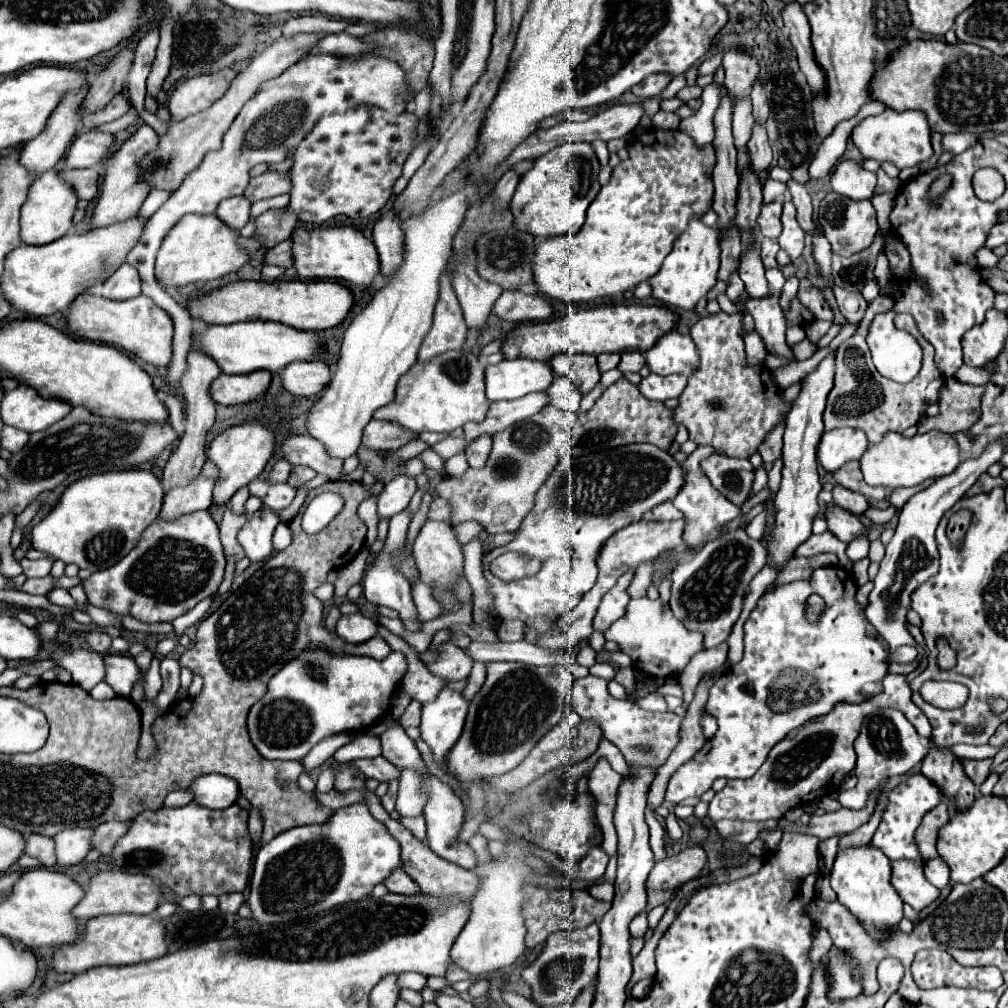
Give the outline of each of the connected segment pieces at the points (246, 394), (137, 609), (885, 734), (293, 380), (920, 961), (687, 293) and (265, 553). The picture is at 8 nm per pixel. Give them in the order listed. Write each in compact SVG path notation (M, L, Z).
M255 370L251 374L241 374L241 376L227 376L221 374L213 380L209 388L209 396L217 404L243 404L249 400L255 400L259 394L267 390L271 382L271 372L269 370Z
M197 510L177 520L161 520L159 516L117 566L91 574L83 580L83 588L93 606L129 614L141 622L171 622L201 600L215 596L223 582L223 570L219 526L207 510Z
M877 710L875 714L863 720L861 734L855 740L855 752L857 752L855 776L859 778L859 782L853 790L839 788L837 800L845 808L853 808L853 810L863 808L867 802L867 794L871 790L877 790L881 782L887 778L907 774L915 764L923 760L927 750L929 750L929 740L919 736L915 726L899 710Z
M323 360L293 362L281 372L283 386L295 396L319 396L331 382L331 366Z
M919 950L911 964L911 972L915 984L925 990L943 985L995 990L1003 984L999 968L965 968L943 950Z
M701 220L689 222L687 230L677 238L671 254L665 258L661 270L649 278L651 298L673 310L693 310L695 304L715 286L719 270L717 230L705 226Z
M261 508L239 530L237 542L243 546L245 556L251 562L265 562L267 558L273 556L275 548L273 548L271 536L277 524L279 524L279 518L269 508Z

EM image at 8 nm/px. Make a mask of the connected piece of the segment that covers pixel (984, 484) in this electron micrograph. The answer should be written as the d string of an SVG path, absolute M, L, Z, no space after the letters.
M983 474L983 476L975 482L975 486L971 486L971 490L967 490L965 496L975 496L975 494L979 494L979 492L989 492L991 488L998 486L1004 487L1006 484L1005 480L1000 476L991 478L989 474Z

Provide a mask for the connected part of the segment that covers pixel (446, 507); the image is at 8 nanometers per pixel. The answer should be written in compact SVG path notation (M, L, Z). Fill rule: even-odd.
M433 498L431 506L429 506L429 512L427 512L427 520L435 520L435 522L447 522L451 524L451 512L453 512L453 506L449 500L445 498Z

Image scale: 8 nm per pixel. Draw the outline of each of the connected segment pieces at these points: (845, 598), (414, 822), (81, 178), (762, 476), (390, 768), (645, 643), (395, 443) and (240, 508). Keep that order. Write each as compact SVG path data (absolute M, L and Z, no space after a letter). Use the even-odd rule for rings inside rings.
M817 568L817 570L813 572L813 580L811 580L811 582L805 582L805 580L791 582L791 584L779 586L777 590L773 590L773 592L765 594L763 598L759 598L755 610L749 614L749 618L747 618L747 622L745 622L745 652L743 652L743 660L737 662L737 664L733 664L733 666L711 686L711 690L709 690L707 712L717 720L717 732L715 732L715 736L713 736L709 742L705 742L705 746L703 746L689 762L685 762L683 766L679 766L679 768L671 774L669 784L667 784L667 792L665 792L665 800L667 800L667 802L677 804L677 802L683 802L685 798L693 798L693 796L697 798L697 796L701 796L703 792L707 792L707 790L711 788L711 782L717 780L717 778L743 778L743 780L745 780L745 778L751 778L751 776L759 770L759 766L767 760L771 748L773 748L777 742L781 742L789 732L801 728L805 722L809 722L809 720L813 720L813 718L821 718L821 716L829 714L839 702L851 702L851 704L855 704L855 702L865 702L865 700L873 698L875 694L879 694L879 692L883 690L883 678L885 678L885 674L889 674L887 666L889 666L889 654L891 654L891 650L889 650L887 642L885 642L883 638L879 638L879 632L867 622L867 618L865 618L865 608L855 600L855 592L857 592L857 584L855 584L853 576L851 576L847 570L841 570L841 568ZM811 594L819 594L819 596L825 600L825 612L819 616L819 620L817 620L815 624L809 622L807 612L805 612L805 610L807 610L807 598L809 598Z
M401 818L401 824L421 842L427 842L427 830L425 830L425 818Z
M95 168L63 170L61 176L75 188L79 200L93 200L99 194L99 172Z
M762 463L761 468L755 472L755 480L753 482L753 490L749 499L753 497L756 493L767 487L768 476L767 472L764 470L764 464Z
M383 756L371 758L371 760L355 760L355 766L367 776L375 778L379 782L391 782L399 778L399 768L395 768L391 762L387 762Z
M637 598L627 604L627 612L621 620L617 620L607 632L607 640L613 640L621 646L621 652L629 654L631 660L637 658L637 670L643 672L647 678L651 676L671 676L677 670L683 670L691 656L701 650L701 634L689 632L683 628L681 622L671 614L669 606L661 600Z
M371 420L365 426L361 446L369 450L395 450L413 440L415 434L387 420Z
M242 487L240 488L231 498L230 504L232 510L236 514L246 514L245 511L245 502L250 497L250 492L248 487Z

